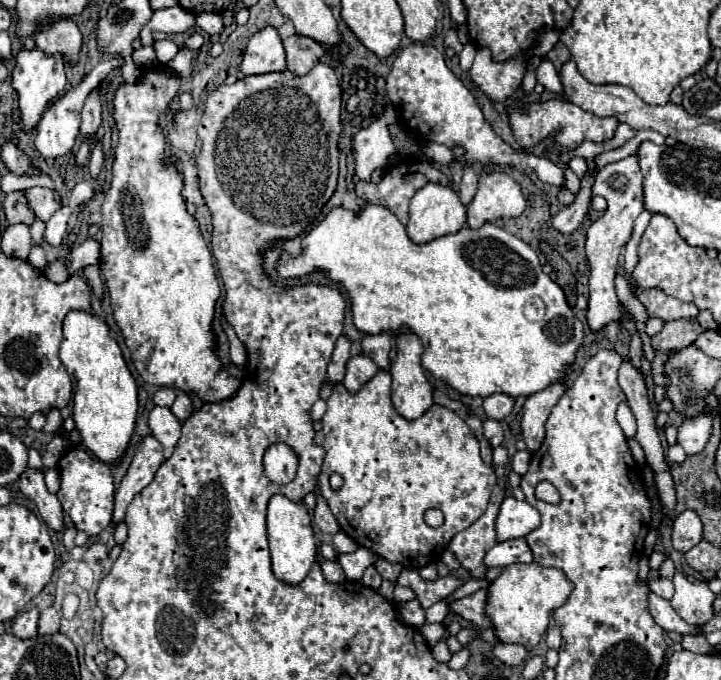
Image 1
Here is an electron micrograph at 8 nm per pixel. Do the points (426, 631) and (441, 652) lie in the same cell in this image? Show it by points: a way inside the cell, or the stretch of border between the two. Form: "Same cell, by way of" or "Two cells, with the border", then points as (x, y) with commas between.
Two cells, with the border (431, 648), (433, 648), (433, 645), (435, 645), (435, 643), (437, 643), (439, 639), (442, 639), (444, 636), (447, 636)

